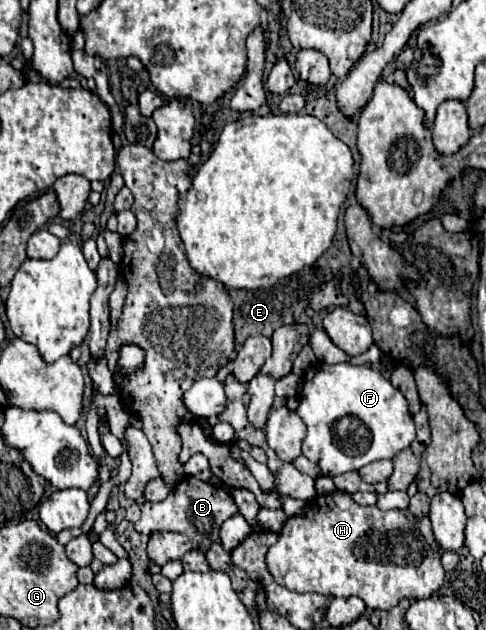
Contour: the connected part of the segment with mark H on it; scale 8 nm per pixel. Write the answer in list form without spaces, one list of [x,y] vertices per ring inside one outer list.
[[[335,491],[331,495],[319,495],[315,497],[313,501],[307,503],[305,507],[305,513],[303,515],[295,515],[295,517],[289,517],[287,523],[283,525],[281,529],[281,535],[279,535],[279,541],[275,545],[269,547],[267,551],[267,557],[265,557],[265,563],[267,563],[267,569],[269,573],[273,575],[273,579],[287,587],[289,591],[297,591],[297,593],[309,593],[309,591],[315,591],[315,593],[321,593],[321,595],[331,595],[331,597],[351,597],[351,595],[357,595],[359,599],[365,601],[367,609],[381,609],[381,611],[389,611],[393,609],[401,599],[427,599],[431,597],[435,591],[439,591],[439,587],[443,585],[443,579],[445,579],[445,571],[441,567],[441,561],[439,561],[439,545],[433,537],[433,531],[431,531],[431,521],[429,517],[415,517],[409,509],[393,509],[393,511],[381,511],[377,507],[361,507],[357,505],[349,493],[345,491]]]

